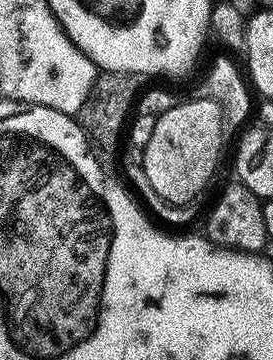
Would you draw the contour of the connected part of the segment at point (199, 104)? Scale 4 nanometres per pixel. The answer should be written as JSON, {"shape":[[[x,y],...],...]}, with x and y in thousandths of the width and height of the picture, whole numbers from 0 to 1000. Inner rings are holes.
{"shape":[[[736,269],[692,275],[681,286],[648,281],[634,300],[575,325],[553,392],[538,394],[524,417],[524,458],[538,497],[553,503],[553,525],[568,525],[568,536],[582,536],[582,547],[597,547],[615,564],[703,567],[703,553],[762,514],[766,494],[795,475],[795,450],[810,442],[810,381],[817,383],[810,303],[780,275]]]}

